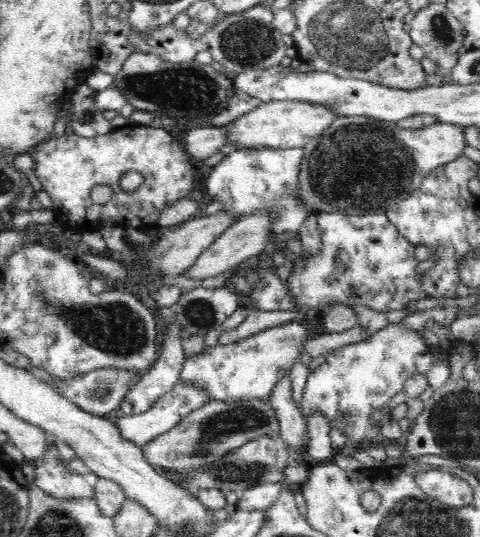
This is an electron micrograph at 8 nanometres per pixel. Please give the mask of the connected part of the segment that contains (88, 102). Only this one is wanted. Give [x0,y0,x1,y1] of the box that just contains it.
[69,83,113,137]

